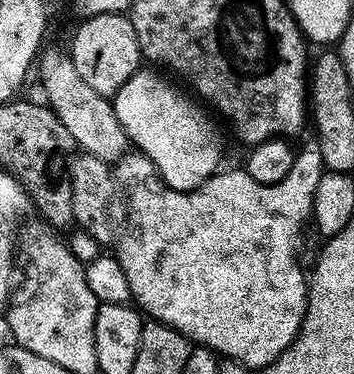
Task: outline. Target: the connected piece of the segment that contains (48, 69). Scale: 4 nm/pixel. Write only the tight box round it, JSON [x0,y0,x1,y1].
[39,51,130,162]

